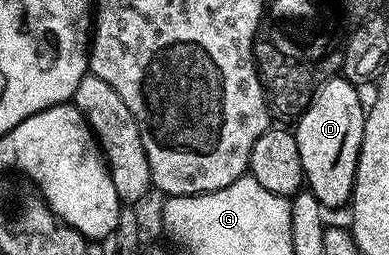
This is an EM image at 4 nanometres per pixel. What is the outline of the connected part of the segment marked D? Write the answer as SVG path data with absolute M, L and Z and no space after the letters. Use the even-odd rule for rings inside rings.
M329 76L324 81L321 87L318 85L312 91L309 107L296 119L295 133L299 144L299 156L303 160L304 185L321 201L322 207L330 208L329 206L341 206L344 202L346 205L353 197L355 168L359 160L367 110L363 102L361 106L361 98L357 95L358 87L354 83L348 82L343 76Z

